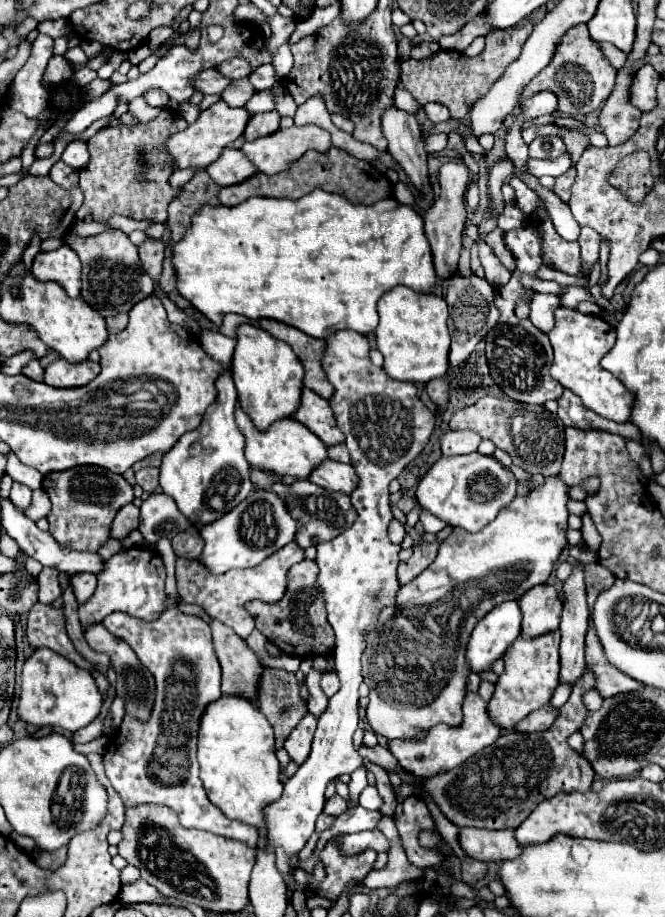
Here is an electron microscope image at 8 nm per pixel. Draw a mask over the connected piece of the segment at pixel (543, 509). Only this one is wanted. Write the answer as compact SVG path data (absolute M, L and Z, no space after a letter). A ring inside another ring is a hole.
M546 477L544 483L536 489L530 489L530 493L526 497L514 497L512 505L508 505L506 509L502 509L498 513L498 517L494 521L490 521L488 525L484 525L480 531L476 533L470 533L470 531L464 531L460 527L456 527L440 545L438 549L438 557L434 559L434 563L422 571L416 579L412 579L410 583L402 585L398 595L396 595L396 603L394 607L388 607L388 609L382 609L382 615L376 623L376 635L374 631L366 633L366 649L362 653L362 675L364 675L364 683L370 687L370 695L368 695L368 709L366 709L366 719L370 723L370 727L374 729L376 735L382 735L386 739L406 739L406 741L420 741L422 737L426 737L428 729L432 729L434 725L438 723L446 723L446 725L452 725L452 727L458 727L462 723L462 701L466 697L466 681L468 681L468 675L470 675L470 665L466 661L466 645L468 645L468 639L470 639L470 633L472 629L476 627L476 623L488 613L492 611L496 605L500 605L502 601L508 601L508 599L518 599L522 593L526 593L528 589L540 585L540 583L546 583L548 577L552 575L554 571L554 565L558 561L558 557L562 555L562 549L566 547L566 525L560 523L560 521L568 521L568 485L560 479L560 477Z

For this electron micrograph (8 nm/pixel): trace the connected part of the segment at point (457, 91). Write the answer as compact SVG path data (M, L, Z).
M526 21L524 25L518 25L508 31L498 31L498 33L488 33L486 35L486 49L478 57L466 57L464 53L458 51L438 51L434 57L426 59L406 59L402 63L402 73L400 73L400 87L406 89L420 105L426 103L442 103L450 109L452 119L462 119L474 101L482 95L488 93L490 85L502 75L502 71L518 59L518 53L524 45L524 41L530 37L534 29L532 21Z

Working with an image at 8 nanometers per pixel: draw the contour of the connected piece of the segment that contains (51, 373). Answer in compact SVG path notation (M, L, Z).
M56 359L44 371L44 383L58 389L70 387L84 387L100 373L100 365L94 361L82 361L82 365L70 365L64 359Z

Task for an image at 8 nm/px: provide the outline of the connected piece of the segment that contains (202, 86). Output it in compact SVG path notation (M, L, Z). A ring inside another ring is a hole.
M206 69L192 79L192 87L202 95L220 95L230 85L230 79L222 77L216 69Z

